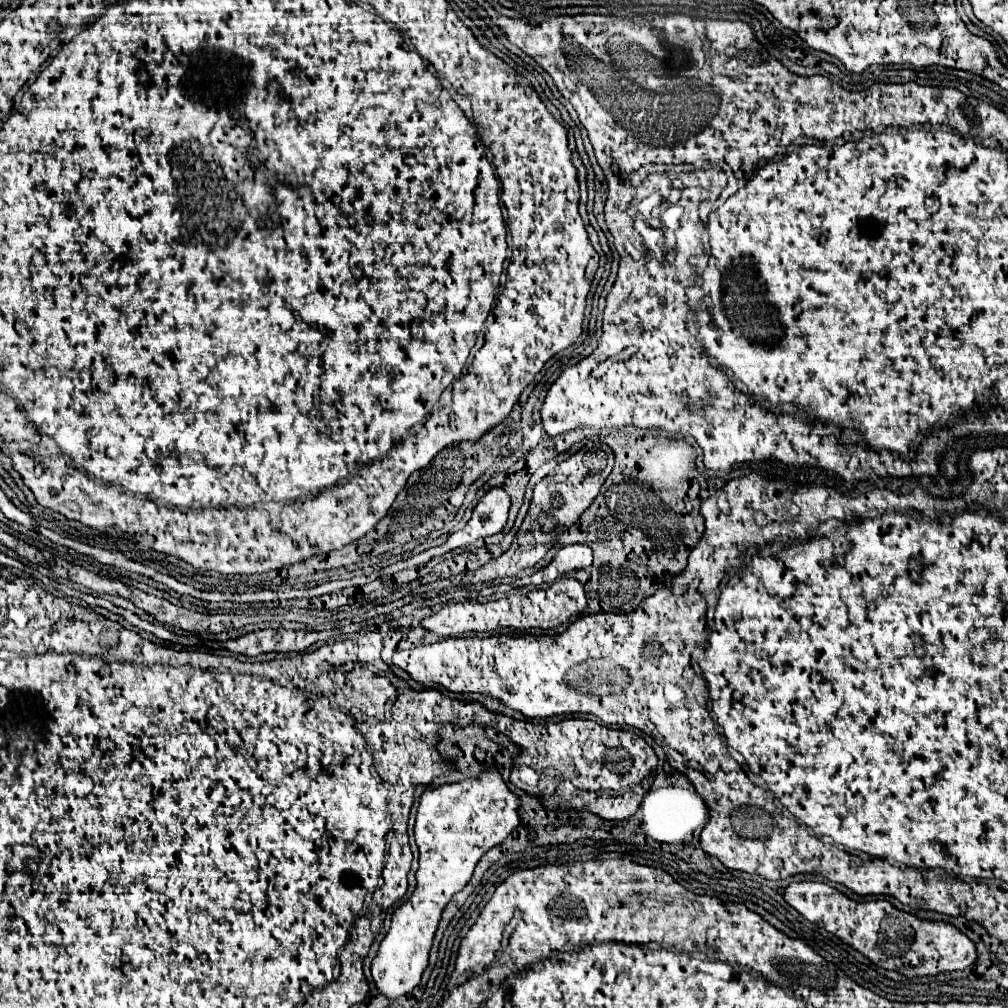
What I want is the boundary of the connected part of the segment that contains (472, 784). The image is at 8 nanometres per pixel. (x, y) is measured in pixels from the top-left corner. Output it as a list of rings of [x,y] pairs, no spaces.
[[[496,768],[484,772],[476,780],[462,780],[422,794],[414,830],[420,848],[416,890],[406,904],[394,910],[390,930],[372,960],[372,976],[384,996],[394,1000],[420,984],[444,906],[468,884],[478,860],[520,826],[520,816],[516,812],[518,804],[518,796],[508,790]]]

